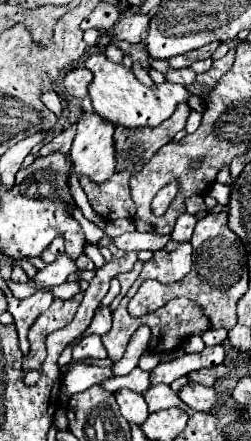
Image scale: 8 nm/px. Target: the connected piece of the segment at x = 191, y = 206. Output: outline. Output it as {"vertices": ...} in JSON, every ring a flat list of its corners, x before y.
{"vertices":[[192,195,190,199,186,199,186,211,188,213,208,213,210,209,206,207,202,195]]}

